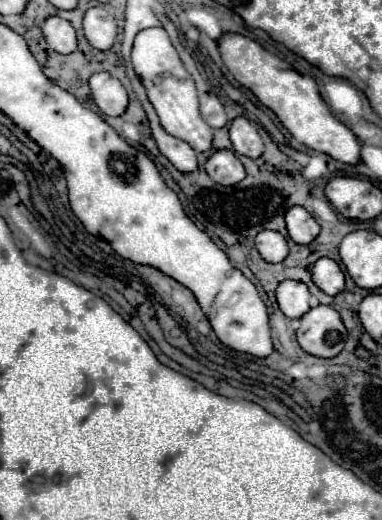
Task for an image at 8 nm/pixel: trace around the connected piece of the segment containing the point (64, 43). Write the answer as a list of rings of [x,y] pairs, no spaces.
[[[59,16],[47,18],[47,22],[43,24],[43,36],[47,44],[59,54],[71,54],[77,48],[75,28]]]

